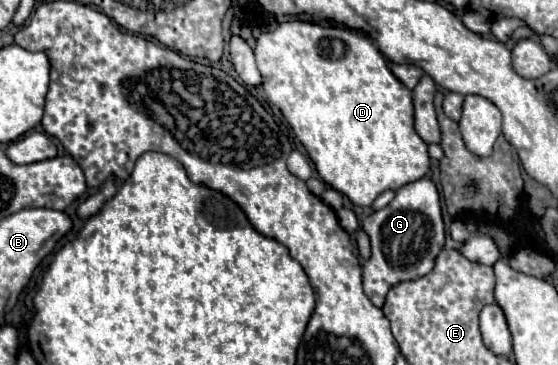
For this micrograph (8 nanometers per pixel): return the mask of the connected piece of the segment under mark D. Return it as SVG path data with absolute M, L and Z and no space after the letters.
M285 22L273 32L257 38L257 68L263 76L263 88L269 104L275 104L291 130L315 162L319 178L333 190L345 194L355 206L371 206L385 190L399 190L409 182L427 176L431 158L427 144L413 128L413 98L389 70L385 56L359 32L325 28L309 22Z

